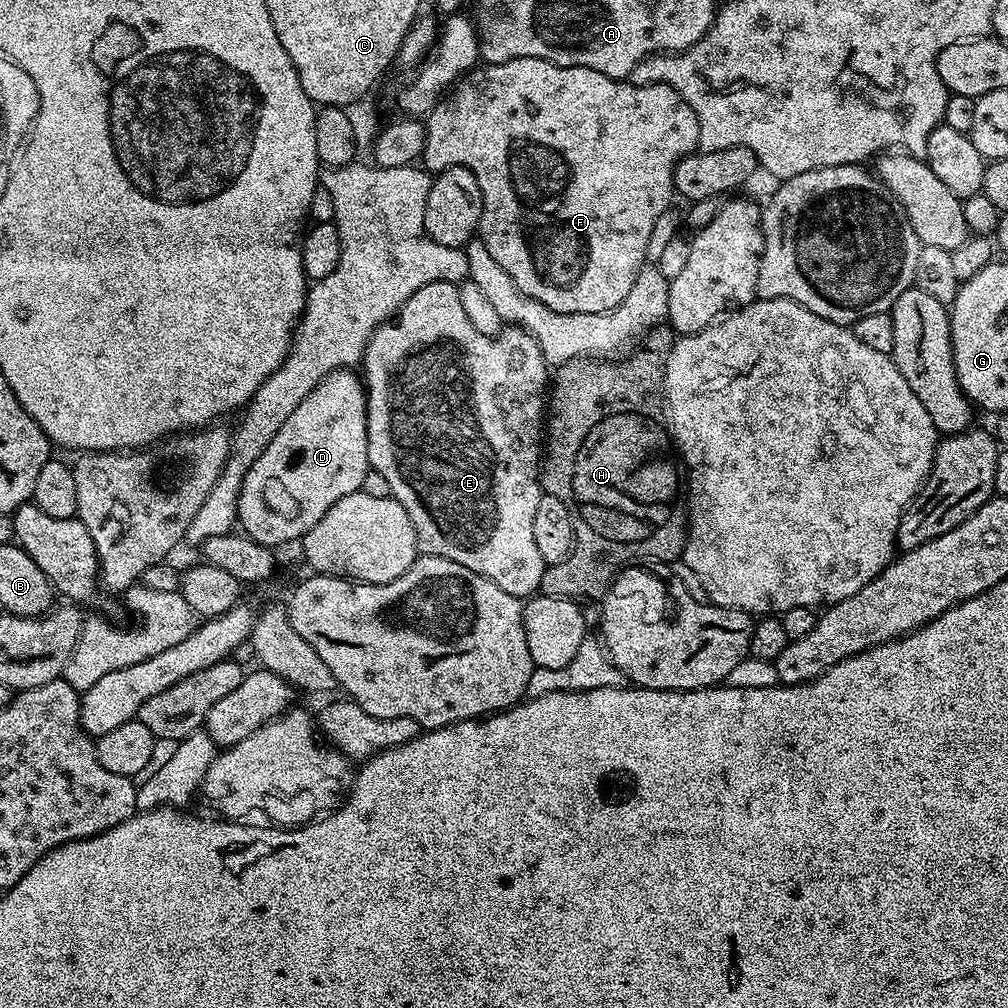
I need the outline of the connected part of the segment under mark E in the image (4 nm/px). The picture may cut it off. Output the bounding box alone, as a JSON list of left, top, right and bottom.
[362,281,550,598]

